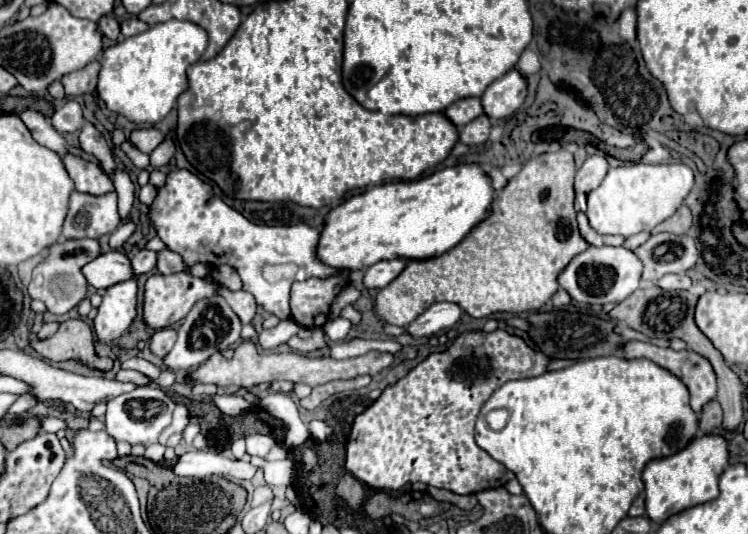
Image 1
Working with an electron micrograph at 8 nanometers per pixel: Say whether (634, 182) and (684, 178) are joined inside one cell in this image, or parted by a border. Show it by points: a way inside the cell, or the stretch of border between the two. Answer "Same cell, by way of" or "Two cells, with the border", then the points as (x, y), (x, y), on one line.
Same cell, by way of (659, 183)

